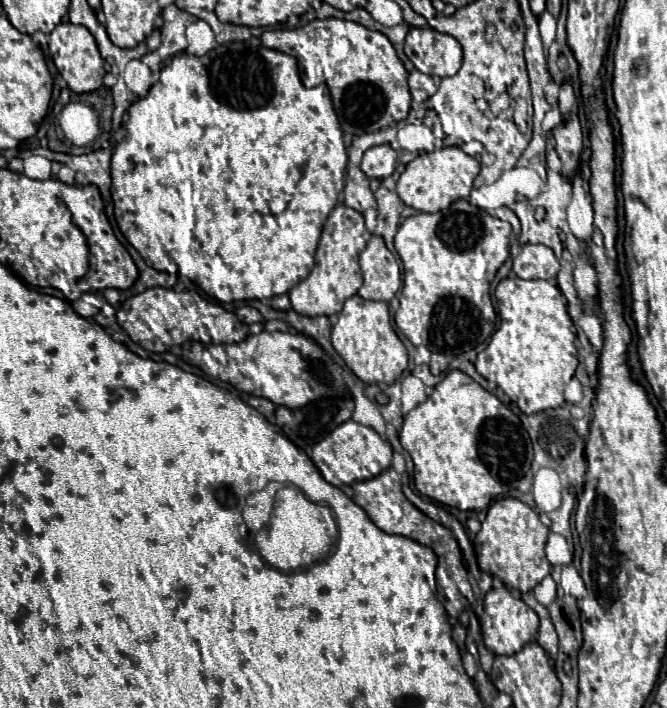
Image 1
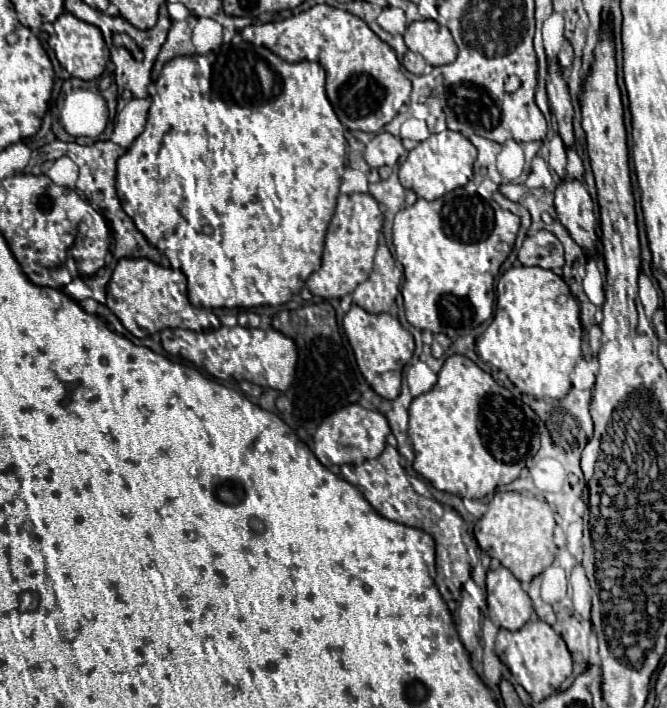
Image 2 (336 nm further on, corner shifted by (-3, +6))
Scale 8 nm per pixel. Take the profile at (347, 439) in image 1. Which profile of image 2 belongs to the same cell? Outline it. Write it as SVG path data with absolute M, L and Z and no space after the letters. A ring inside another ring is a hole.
M350 404L330 414L330 418L324 418L313 437L313 453L328 468L332 465L362 464L382 454L388 434L390 426L384 414L380 414L378 410L368 410L360 404Z

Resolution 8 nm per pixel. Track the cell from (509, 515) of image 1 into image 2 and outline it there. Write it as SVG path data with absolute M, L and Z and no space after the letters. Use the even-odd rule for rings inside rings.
M496 492L488 504L488 512L478 520L474 536L478 546L490 558L498 558L500 564L508 568L522 584L528 584L552 564L558 552L552 540L554 526L554 512L542 498L524 492Z

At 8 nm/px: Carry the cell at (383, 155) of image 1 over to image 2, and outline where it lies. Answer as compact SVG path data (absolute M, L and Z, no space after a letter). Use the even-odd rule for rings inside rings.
M380 132L366 144L364 160L372 168L394 166L402 154L406 154L406 150L402 146L402 140L392 136L392 134L388 134L388 132Z

